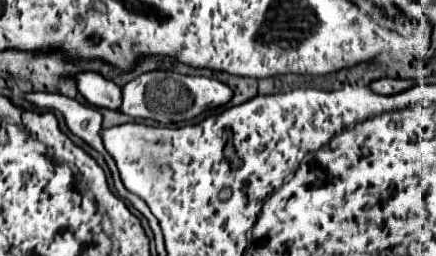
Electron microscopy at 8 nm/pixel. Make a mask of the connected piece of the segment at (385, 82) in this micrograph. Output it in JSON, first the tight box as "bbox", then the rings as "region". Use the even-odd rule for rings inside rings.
{"bbox":[371,78,415,94],"region":[[[381,78],[381,80],[375,80],[371,82],[371,90],[377,92],[377,94],[395,94],[395,92],[401,92],[403,88],[409,88],[407,84],[415,84],[415,82],[403,82],[403,80],[391,80],[391,78]]]}

